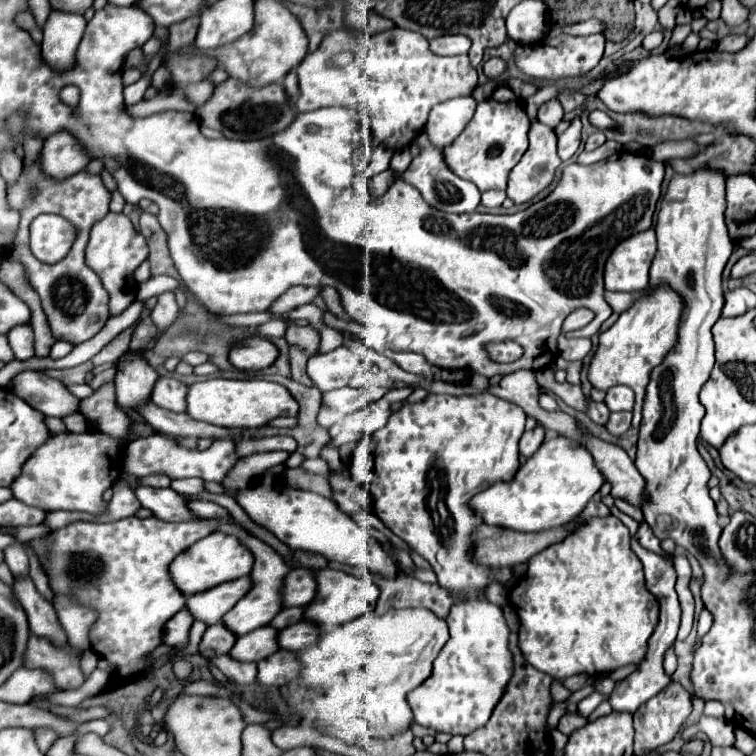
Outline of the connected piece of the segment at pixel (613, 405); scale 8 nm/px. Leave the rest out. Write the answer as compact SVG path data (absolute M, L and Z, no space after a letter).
M616 385L606 391L606 405L610 411L632 411L634 407L634 393L628 387Z

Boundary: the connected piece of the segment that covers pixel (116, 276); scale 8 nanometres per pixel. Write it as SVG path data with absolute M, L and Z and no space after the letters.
M108 213L102 221L98 221L90 231L90 241L86 245L86 265L98 273L104 288L109 293L110 317L120 315L130 303L136 301L138 283L135 281L136 267L148 257L148 245L144 237L134 229L130 221L122 213Z

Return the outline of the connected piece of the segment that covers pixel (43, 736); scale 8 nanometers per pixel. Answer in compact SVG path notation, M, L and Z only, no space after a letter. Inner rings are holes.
M34 729L34 739L36 739L36 745L38 745L38 749L40 749L42 753L48 751L48 747L54 743L56 737L58 737L58 735L56 735L56 731L52 731L52 729Z

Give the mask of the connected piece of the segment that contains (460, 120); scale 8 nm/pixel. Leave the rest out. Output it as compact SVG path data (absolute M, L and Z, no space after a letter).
M460 97L436 105L436 109L430 112L425 127L430 142L440 149L452 143L470 123L474 109L476 109L474 97Z

